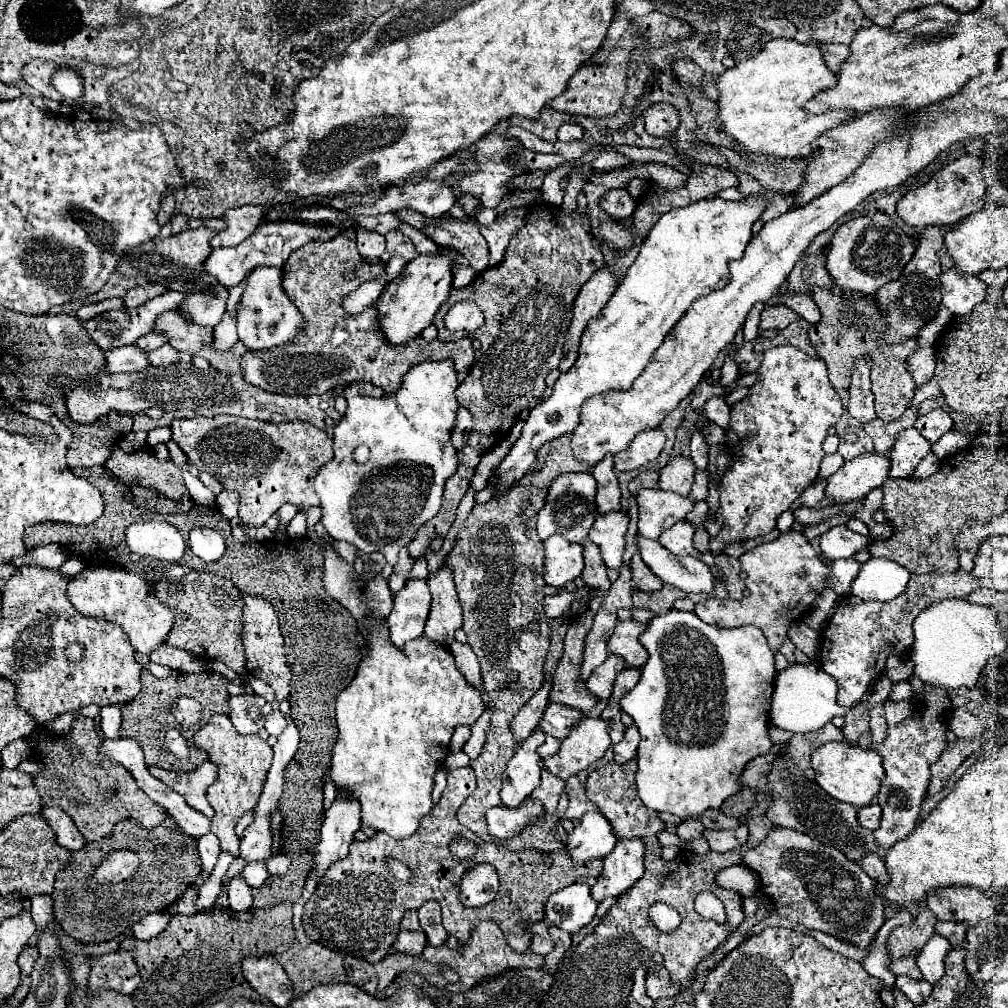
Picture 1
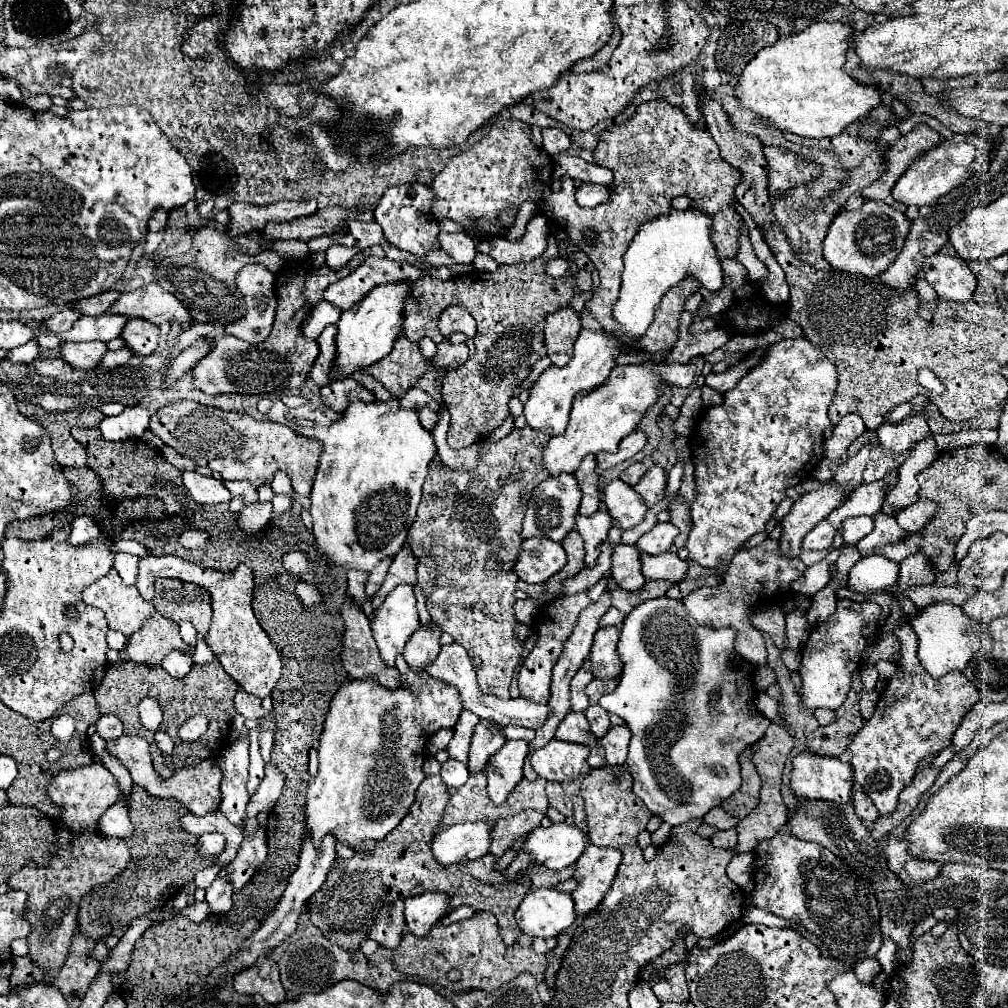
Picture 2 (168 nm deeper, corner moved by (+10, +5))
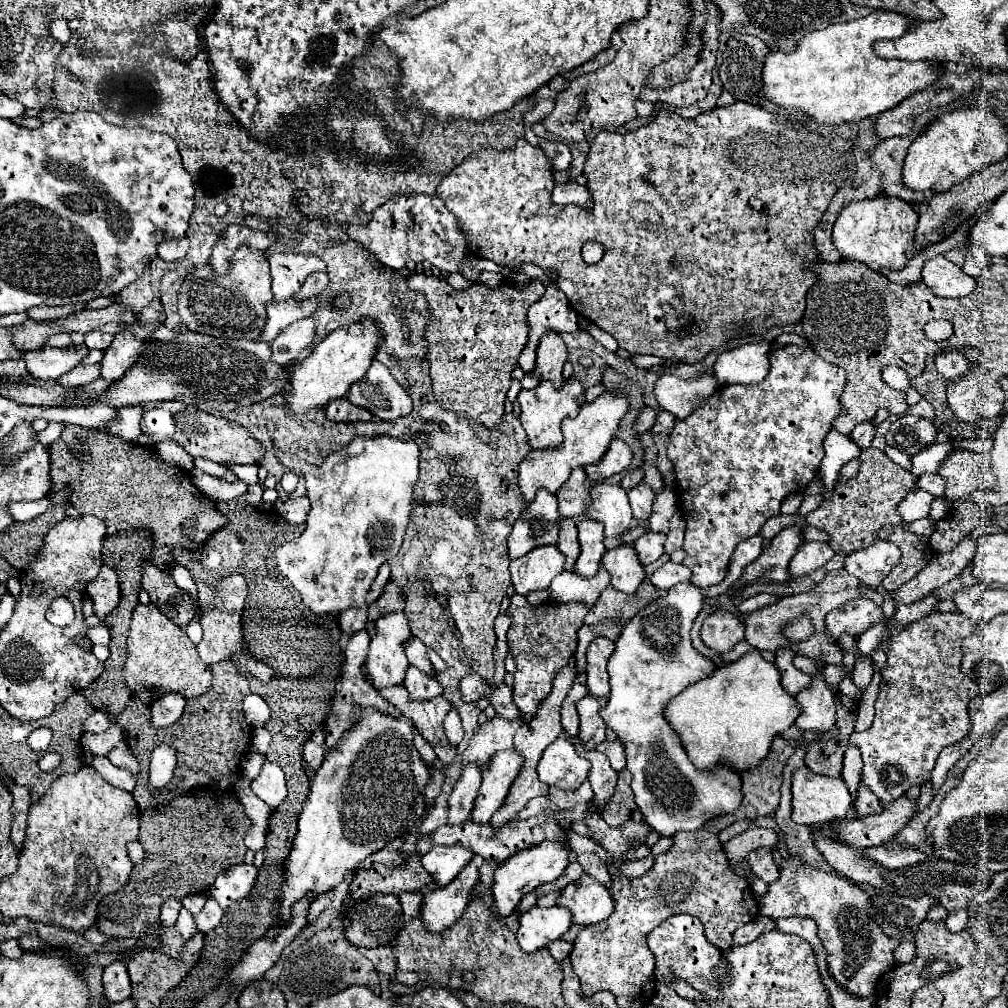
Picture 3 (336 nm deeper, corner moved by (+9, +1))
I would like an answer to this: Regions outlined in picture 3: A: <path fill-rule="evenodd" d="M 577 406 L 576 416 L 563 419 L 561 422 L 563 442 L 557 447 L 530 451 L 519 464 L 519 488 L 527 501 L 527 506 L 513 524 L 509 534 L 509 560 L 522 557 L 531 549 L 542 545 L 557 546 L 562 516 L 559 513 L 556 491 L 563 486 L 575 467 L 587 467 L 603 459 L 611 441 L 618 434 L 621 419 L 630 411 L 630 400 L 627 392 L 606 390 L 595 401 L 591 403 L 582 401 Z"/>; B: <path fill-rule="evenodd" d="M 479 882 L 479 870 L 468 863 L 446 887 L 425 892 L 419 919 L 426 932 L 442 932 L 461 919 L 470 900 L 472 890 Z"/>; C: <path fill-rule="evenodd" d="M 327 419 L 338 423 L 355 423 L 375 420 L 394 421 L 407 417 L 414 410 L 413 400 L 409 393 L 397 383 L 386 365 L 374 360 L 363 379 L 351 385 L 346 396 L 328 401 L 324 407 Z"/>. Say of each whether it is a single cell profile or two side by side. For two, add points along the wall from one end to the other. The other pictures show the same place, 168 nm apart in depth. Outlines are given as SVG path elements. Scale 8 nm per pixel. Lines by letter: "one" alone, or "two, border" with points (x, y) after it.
A: two, border (555, 494), (542, 487), (528, 504)
B: one
C: two, border (345, 397), (358, 406), (364, 406), (374, 418)

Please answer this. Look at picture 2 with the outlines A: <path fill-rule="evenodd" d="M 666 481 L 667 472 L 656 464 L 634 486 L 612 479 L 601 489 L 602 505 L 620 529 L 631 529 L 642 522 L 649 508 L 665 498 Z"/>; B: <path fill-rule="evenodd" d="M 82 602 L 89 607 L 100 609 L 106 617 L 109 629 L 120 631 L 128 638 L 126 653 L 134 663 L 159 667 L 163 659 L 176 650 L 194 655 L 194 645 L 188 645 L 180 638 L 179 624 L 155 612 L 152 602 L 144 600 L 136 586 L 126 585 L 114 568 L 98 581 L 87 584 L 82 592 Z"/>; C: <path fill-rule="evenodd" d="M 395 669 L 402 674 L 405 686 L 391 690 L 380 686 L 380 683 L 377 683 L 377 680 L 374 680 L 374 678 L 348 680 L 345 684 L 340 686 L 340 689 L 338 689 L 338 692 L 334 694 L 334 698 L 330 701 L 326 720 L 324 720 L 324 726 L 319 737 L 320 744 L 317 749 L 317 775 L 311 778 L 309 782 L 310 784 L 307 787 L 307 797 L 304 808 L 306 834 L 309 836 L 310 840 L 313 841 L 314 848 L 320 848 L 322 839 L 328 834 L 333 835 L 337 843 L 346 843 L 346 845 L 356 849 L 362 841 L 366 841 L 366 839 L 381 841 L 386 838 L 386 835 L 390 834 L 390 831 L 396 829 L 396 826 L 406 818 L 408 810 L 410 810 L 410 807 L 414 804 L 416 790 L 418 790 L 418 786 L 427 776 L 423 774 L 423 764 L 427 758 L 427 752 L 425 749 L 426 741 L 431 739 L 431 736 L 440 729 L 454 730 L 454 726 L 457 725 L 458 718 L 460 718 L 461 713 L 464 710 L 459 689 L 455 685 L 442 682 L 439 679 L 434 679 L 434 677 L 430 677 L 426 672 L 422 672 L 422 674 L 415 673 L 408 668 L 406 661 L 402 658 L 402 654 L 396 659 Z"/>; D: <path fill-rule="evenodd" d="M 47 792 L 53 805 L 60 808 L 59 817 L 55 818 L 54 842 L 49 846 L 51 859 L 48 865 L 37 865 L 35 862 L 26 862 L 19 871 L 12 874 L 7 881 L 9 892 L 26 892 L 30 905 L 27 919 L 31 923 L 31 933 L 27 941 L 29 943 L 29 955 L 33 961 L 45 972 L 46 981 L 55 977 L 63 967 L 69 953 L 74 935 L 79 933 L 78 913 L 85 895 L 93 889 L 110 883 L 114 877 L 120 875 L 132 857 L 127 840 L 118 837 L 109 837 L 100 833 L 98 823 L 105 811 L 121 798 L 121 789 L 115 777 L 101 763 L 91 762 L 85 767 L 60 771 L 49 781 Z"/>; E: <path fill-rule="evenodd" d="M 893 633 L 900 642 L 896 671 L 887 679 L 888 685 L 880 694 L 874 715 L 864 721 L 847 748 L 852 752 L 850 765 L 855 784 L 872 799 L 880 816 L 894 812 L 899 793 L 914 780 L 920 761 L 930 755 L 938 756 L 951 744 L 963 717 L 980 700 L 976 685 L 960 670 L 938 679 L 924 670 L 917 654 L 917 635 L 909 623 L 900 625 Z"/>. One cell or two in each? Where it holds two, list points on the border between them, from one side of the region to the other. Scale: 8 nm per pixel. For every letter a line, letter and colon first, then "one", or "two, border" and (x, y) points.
A: two, border (633, 486), (632, 489), (648, 508)
B: two, border (154, 611), (141, 625), (128, 638)
C: one
D: one
E: one

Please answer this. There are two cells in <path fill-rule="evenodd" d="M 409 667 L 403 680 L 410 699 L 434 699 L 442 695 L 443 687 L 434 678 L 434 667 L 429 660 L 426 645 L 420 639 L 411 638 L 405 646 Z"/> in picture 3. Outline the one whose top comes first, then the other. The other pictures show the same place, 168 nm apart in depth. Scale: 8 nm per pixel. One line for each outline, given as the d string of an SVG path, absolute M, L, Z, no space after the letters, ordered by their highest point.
M411 638L405 646L409 664L420 669L425 675L434 678L434 667L429 660L426 645L420 639Z
M411 664L407 668L402 684L407 688L410 699L413 700L434 699L443 693L443 687L437 679L425 675Z

